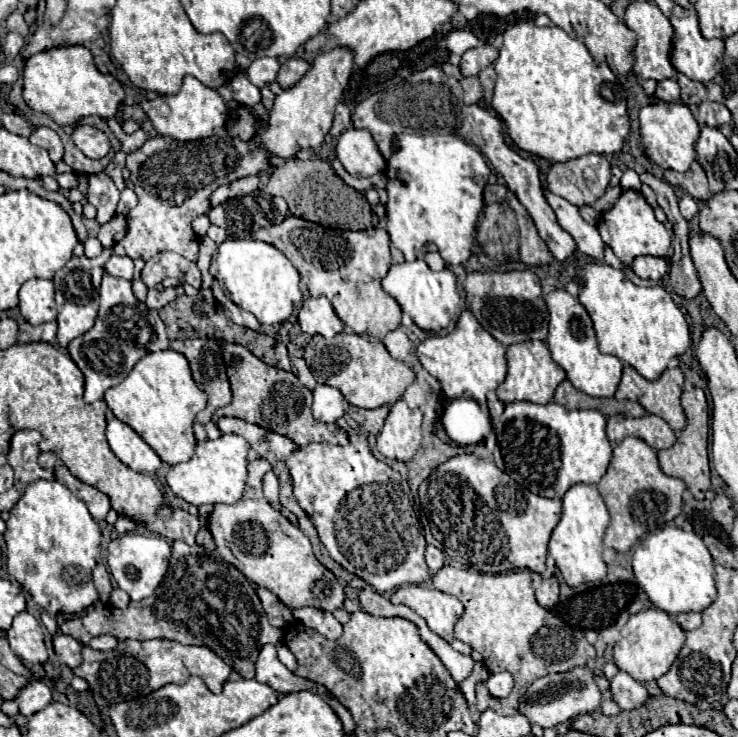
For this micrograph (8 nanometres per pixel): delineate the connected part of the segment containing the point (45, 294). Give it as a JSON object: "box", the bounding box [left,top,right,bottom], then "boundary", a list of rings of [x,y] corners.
{"box":[20,278,56,326],"boundary":[[[32,278],[20,288],[20,314],[32,326],[52,322],[56,318],[54,284],[50,280]]]}

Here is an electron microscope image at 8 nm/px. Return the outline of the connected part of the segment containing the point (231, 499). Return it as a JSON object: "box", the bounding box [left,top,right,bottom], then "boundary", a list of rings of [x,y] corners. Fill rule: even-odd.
{"box":[166,434,250,506],"boundary":[[[222,434],[216,440],[198,442],[196,454],[190,462],[182,462],[170,468],[166,480],[176,496],[182,500],[202,506],[202,504],[234,504],[242,498],[246,476],[248,476],[248,450],[250,444],[238,434]]]}

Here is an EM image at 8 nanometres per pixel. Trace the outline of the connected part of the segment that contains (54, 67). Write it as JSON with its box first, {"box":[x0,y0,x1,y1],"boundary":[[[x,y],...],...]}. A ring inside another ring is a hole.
{"box":[24,46,124,124],"boundary":[[[60,46],[38,52],[24,62],[24,102],[38,112],[50,116],[56,124],[76,124],[82,116],[96,114],[100,118],[114,118],[124,88],[112,74],[102,74],[94,66],[92,52],[84,46]]]}

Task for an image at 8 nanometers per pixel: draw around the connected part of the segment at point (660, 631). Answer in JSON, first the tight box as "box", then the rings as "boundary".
{"box":[614,610,684,682],"boundary":[[[642,610],[626,622],[622,638],[614,644],[614,662],[622,672],[628,672],[638,682],[652,682],[666,674],[684,646],[684,630],[678,622],[662,610]]]}

